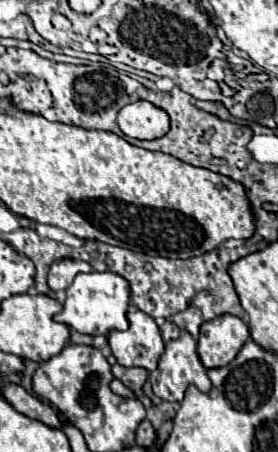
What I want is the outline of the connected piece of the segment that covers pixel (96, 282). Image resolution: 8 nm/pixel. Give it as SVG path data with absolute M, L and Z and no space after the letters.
M93 271L75 277L73 285L67 289L63 311L55 319L85 335L107 335L113 329L125 331L129 327L127 307L129 307L129 283L115 273Z

